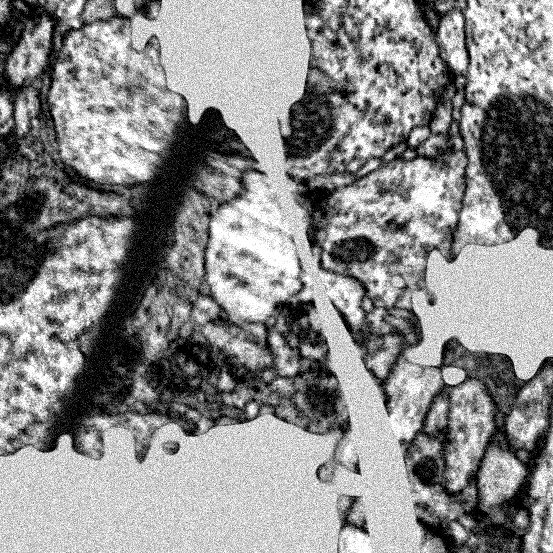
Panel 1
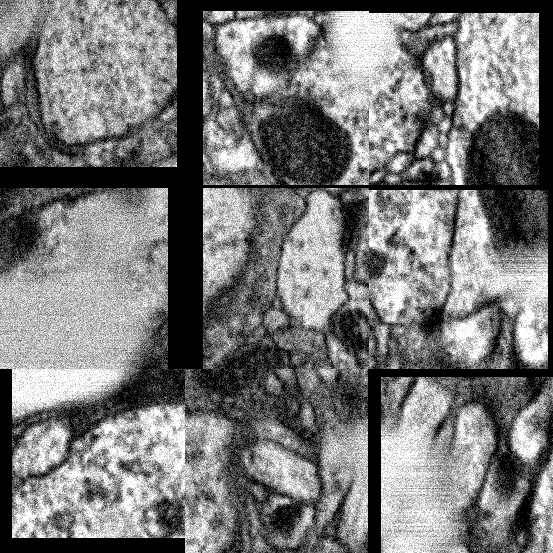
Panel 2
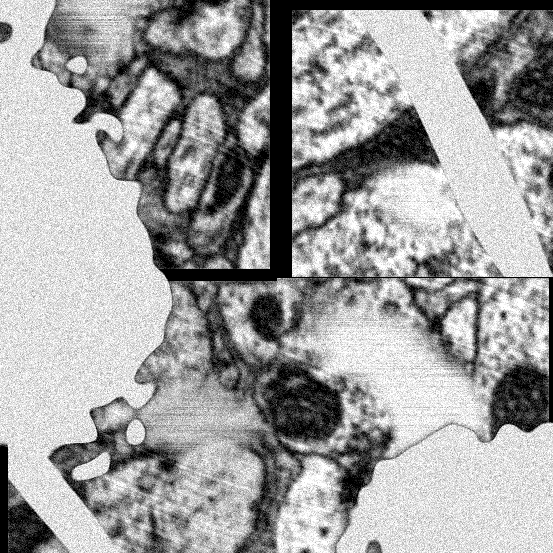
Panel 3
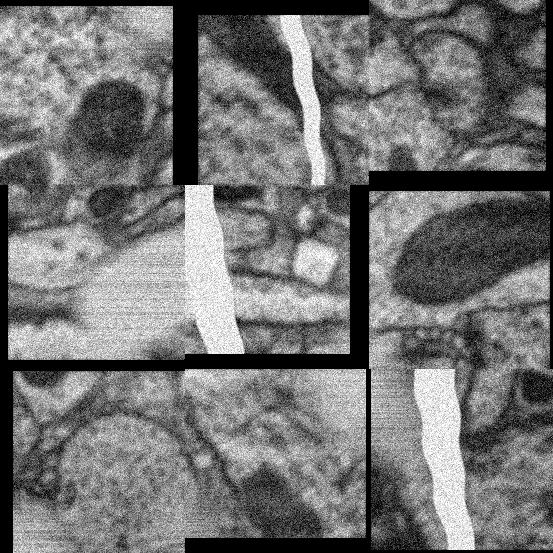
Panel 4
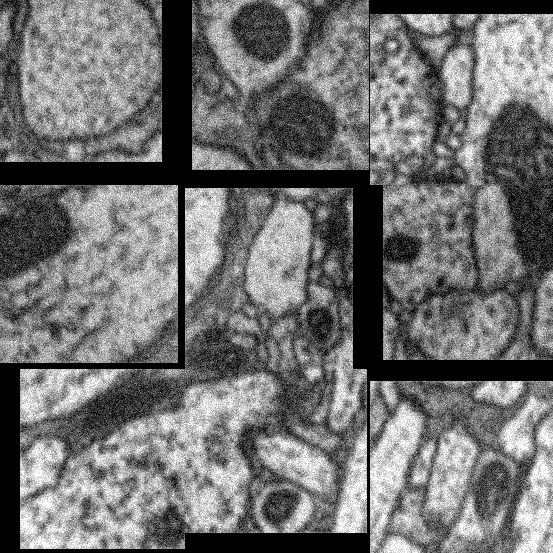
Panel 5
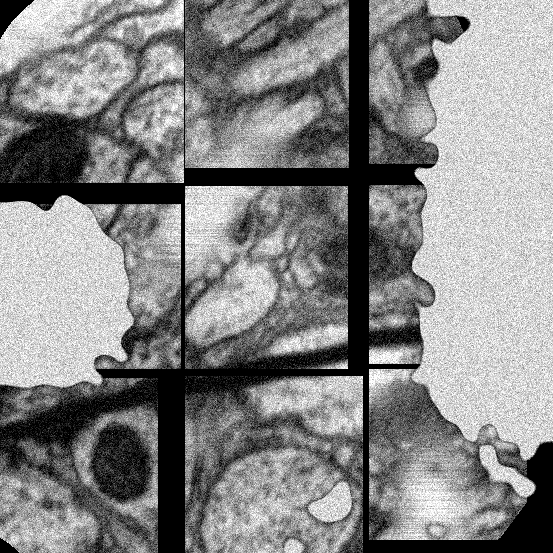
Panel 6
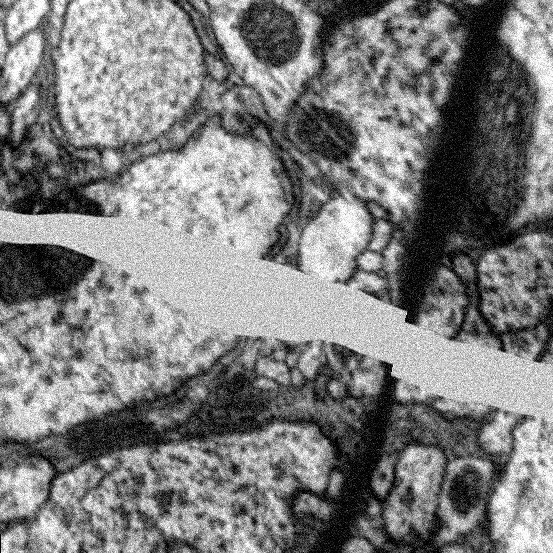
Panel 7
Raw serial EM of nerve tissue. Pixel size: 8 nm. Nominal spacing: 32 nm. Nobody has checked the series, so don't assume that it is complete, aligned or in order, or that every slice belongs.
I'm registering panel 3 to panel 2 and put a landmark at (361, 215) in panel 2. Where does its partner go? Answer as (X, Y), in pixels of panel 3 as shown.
(360, 474)

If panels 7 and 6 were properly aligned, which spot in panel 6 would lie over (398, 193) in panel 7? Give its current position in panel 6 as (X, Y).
(169, 344)

